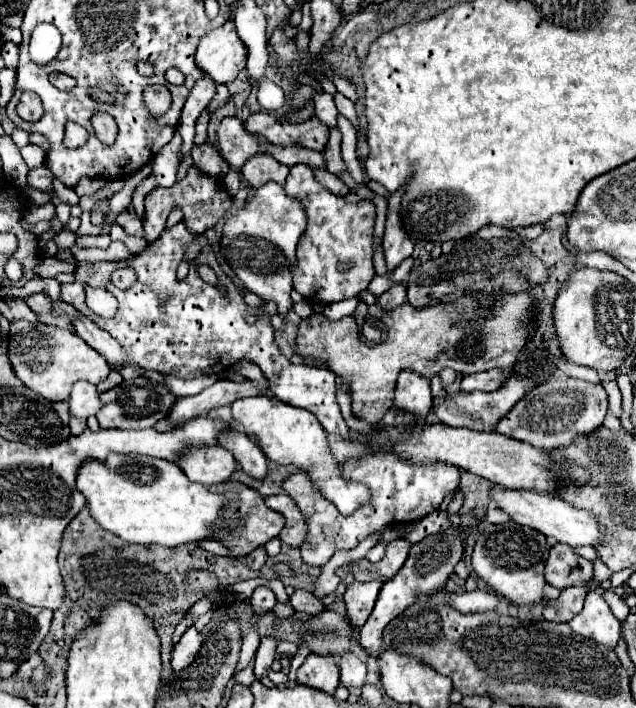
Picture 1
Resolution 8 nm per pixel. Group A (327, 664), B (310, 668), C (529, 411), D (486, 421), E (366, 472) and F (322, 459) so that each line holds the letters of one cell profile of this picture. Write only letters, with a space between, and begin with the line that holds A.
A B
C
D
E
F

